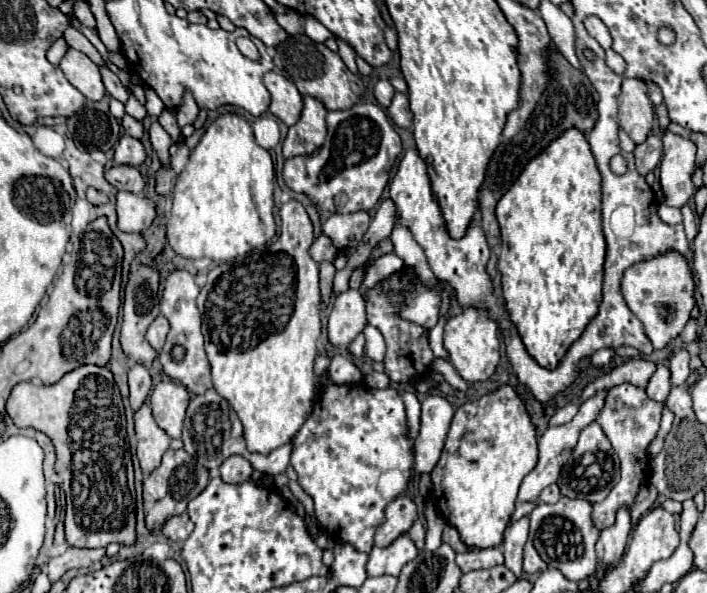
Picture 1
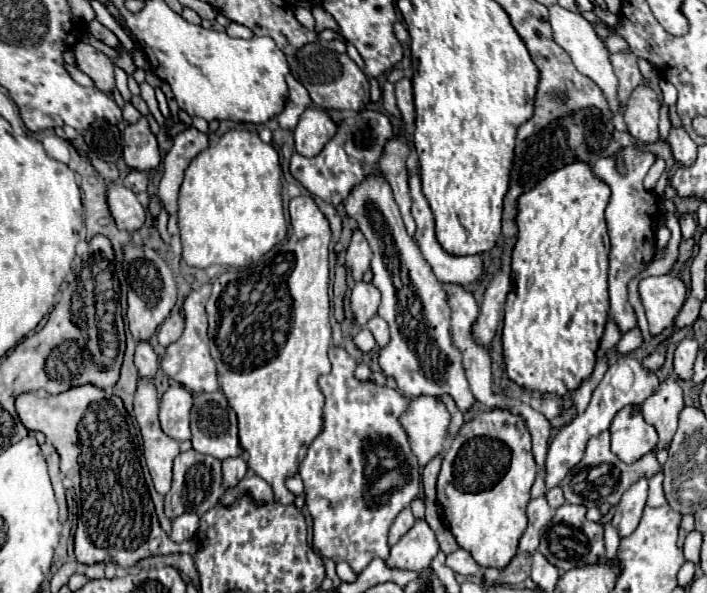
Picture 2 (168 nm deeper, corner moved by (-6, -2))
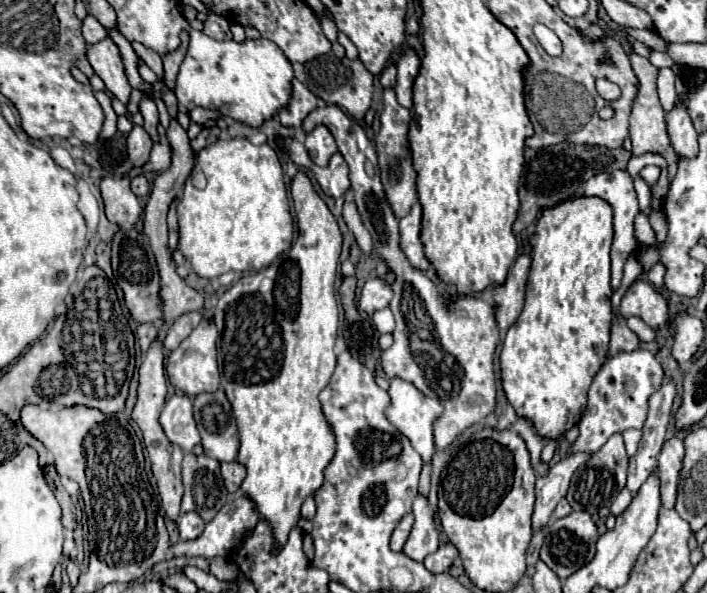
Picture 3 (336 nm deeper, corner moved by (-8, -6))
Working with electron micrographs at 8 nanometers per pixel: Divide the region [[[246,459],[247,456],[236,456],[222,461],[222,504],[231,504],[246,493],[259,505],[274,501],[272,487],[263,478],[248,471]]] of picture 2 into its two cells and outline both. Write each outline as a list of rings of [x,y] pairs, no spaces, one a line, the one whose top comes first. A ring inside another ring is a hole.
[[[236,456],[222,461],[223,490],[235,488],[243,478],[246,478],[246,474],[249,473],[246,459],[247,456]]]
[[[249,472],[246,474],[246,478],[243,478],[242,482],[239,482],[235,488],[224,490],[221,499],[222,504],[231,504],[246,493],[249,493],[255,503],[259,505],[274,501],[274,492],[270,484],[257,476],[257,474]]]

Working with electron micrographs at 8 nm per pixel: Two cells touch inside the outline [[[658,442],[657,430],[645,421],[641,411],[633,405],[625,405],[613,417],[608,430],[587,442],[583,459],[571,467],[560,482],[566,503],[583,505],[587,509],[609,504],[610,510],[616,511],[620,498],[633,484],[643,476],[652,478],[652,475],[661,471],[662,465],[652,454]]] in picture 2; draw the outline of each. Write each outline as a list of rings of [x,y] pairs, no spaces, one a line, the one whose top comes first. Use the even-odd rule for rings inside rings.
[[[625,405],[619,410],[608,431],[611,452],[629,465],[653,453],[659,442],[657,430],[645,421],[641,411],[633,405]]]
[[[604,430],[603,433],[592,437],[586,444],[583,459],[567,472],[565,478],[560,482],[565,501],[568,504],[583,505],[588,508],[593,506],[603,506],[609,504],[610,510],[616,511],[620,498],[623,494],[637,483],[643,476],[652,478],[652,475],[661,471],[662,465],[655,459],[652,453],[646,454],[635,464],[629,465],[613,454],[610,449],[610,431]]]

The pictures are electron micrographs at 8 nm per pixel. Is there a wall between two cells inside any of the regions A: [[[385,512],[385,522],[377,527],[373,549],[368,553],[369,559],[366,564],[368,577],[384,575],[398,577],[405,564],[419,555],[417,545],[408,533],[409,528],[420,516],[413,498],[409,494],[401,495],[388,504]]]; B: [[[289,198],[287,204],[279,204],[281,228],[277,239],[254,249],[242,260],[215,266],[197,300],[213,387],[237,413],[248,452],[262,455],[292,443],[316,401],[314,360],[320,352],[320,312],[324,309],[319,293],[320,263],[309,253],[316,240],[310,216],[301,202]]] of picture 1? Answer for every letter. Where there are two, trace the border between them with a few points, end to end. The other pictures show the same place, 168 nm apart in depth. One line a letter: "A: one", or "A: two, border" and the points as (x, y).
A: two, border (407, 533), (399, 535), (387, 545), (374, 546)
B: one

